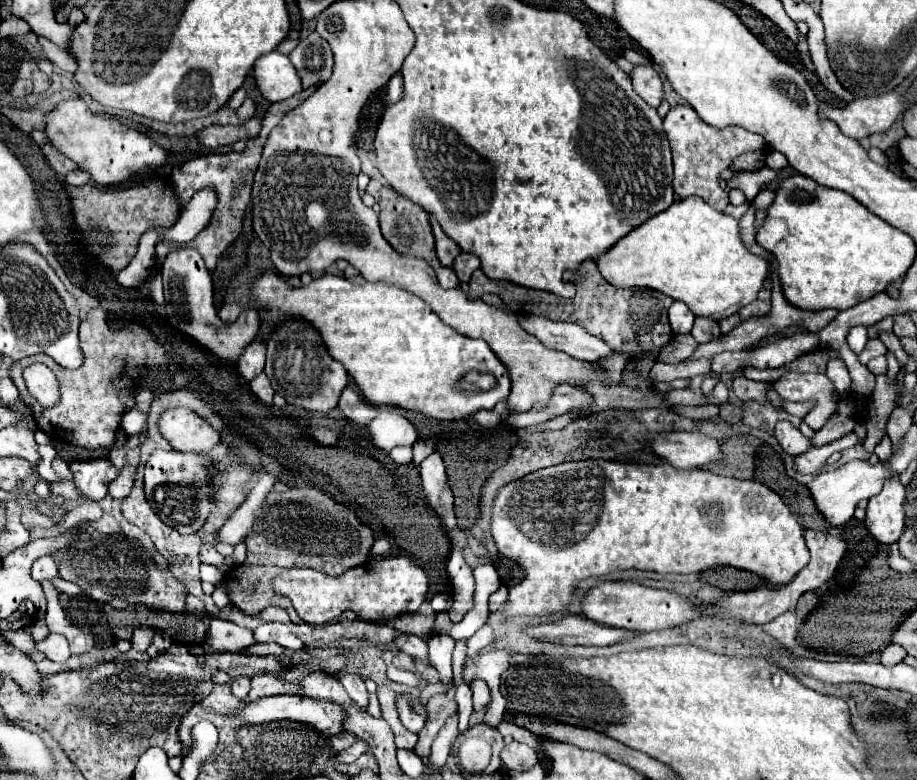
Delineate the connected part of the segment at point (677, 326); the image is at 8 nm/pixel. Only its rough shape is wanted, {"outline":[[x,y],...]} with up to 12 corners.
{"outline":[[674,301],[668,309],[672,331],[688,333],[694,323],[690,309]]}

